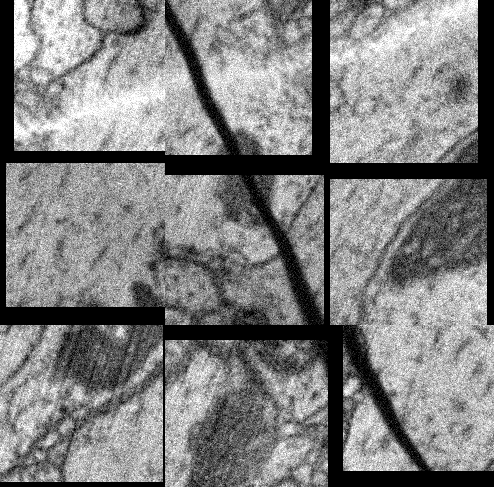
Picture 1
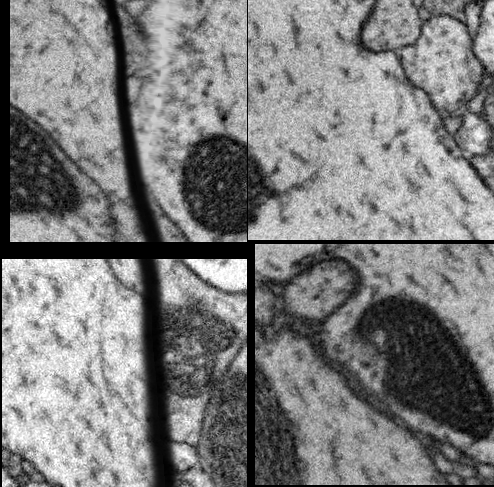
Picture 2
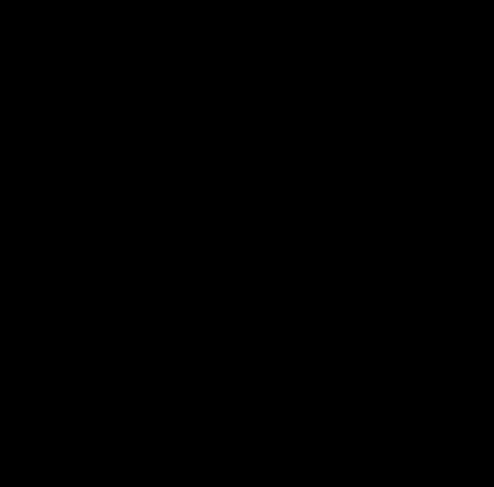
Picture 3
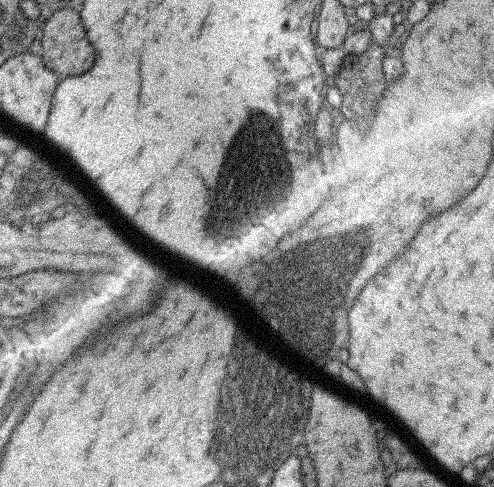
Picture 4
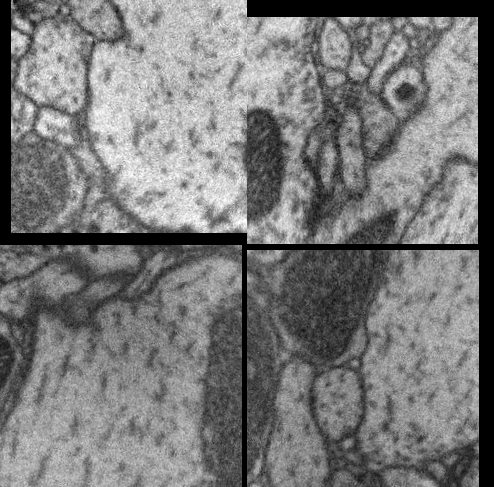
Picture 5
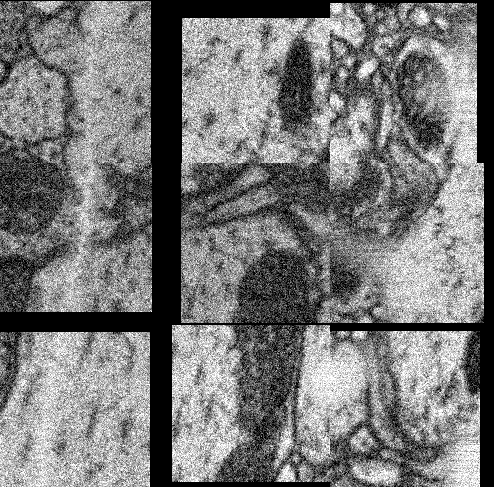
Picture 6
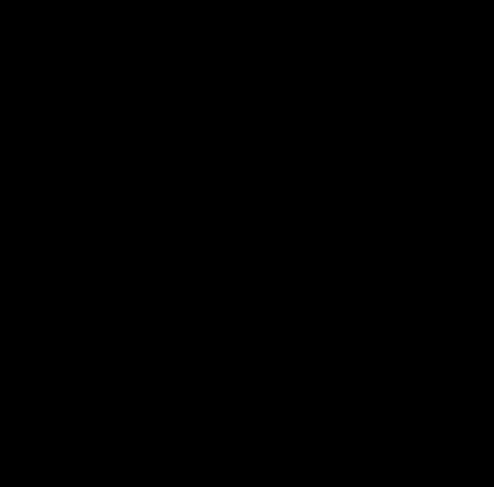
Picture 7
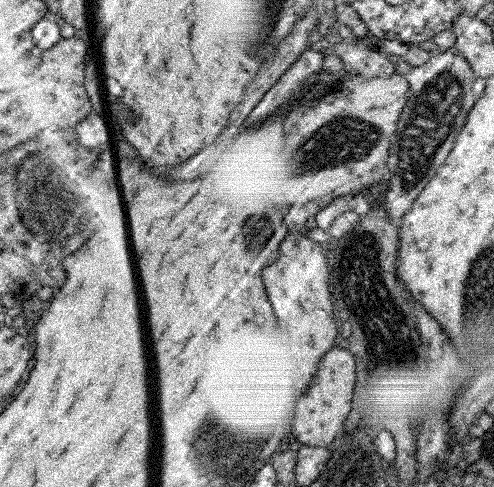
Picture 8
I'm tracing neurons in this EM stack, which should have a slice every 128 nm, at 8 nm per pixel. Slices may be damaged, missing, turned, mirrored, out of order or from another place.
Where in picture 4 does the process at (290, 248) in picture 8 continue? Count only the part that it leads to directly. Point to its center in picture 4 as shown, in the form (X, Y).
(339, 434)

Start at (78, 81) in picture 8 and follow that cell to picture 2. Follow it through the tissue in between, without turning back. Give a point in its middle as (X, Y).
(442, 63)

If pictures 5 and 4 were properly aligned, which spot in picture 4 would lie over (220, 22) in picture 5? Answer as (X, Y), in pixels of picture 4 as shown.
(198, 38)

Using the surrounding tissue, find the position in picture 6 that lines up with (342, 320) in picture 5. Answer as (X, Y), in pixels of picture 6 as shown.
(348, 283)

